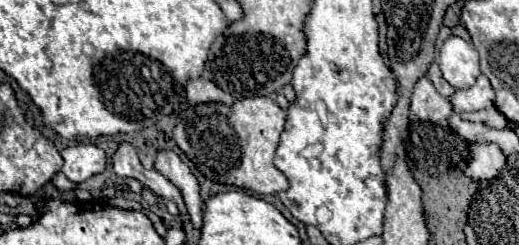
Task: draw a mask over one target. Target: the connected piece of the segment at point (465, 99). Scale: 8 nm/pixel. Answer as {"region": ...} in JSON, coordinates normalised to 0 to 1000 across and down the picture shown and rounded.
{"region":[[[927,306],[911,355],[896,371],[877,371],[869,396],[861,396],[861,412],[881,461],[911,461],[946,437],[954,420],[954,380],[942,322]]]}

